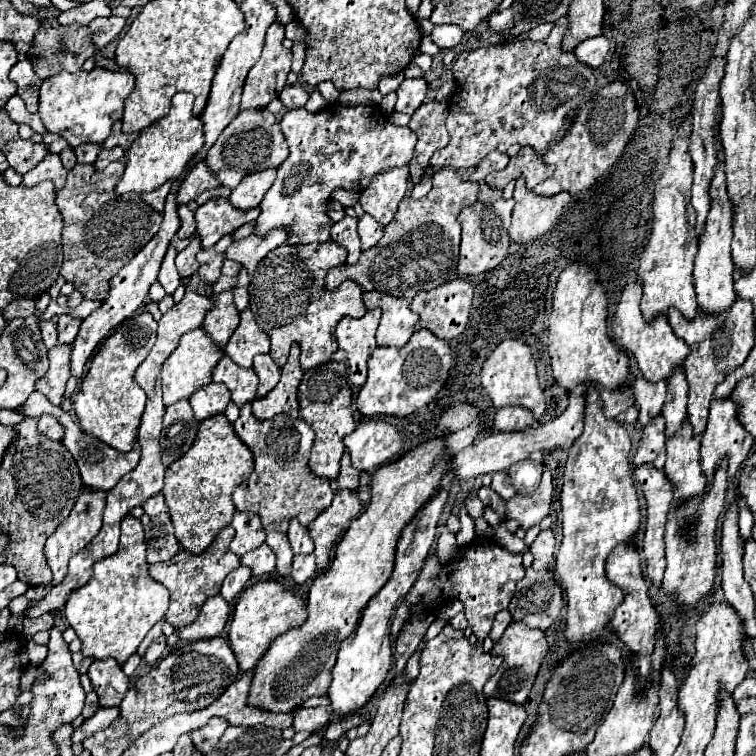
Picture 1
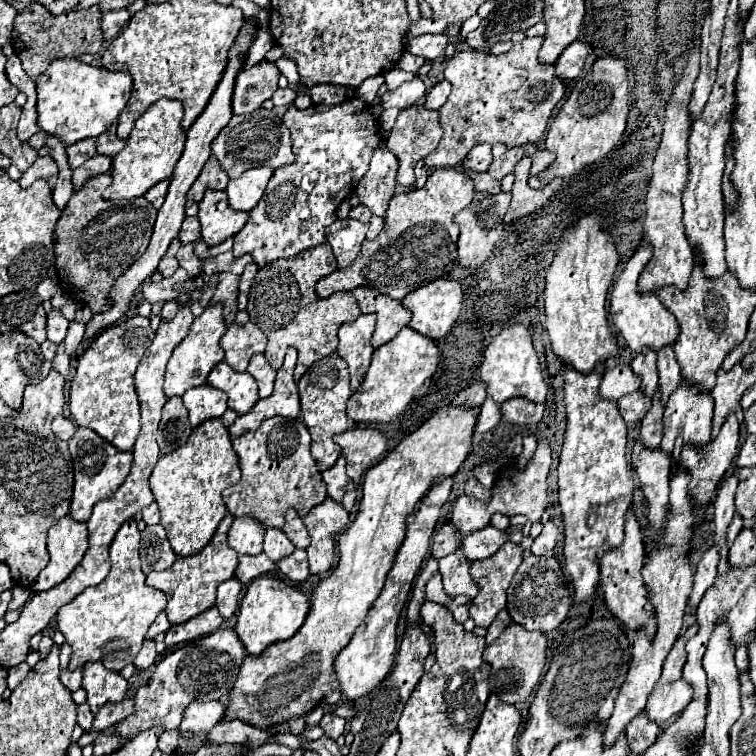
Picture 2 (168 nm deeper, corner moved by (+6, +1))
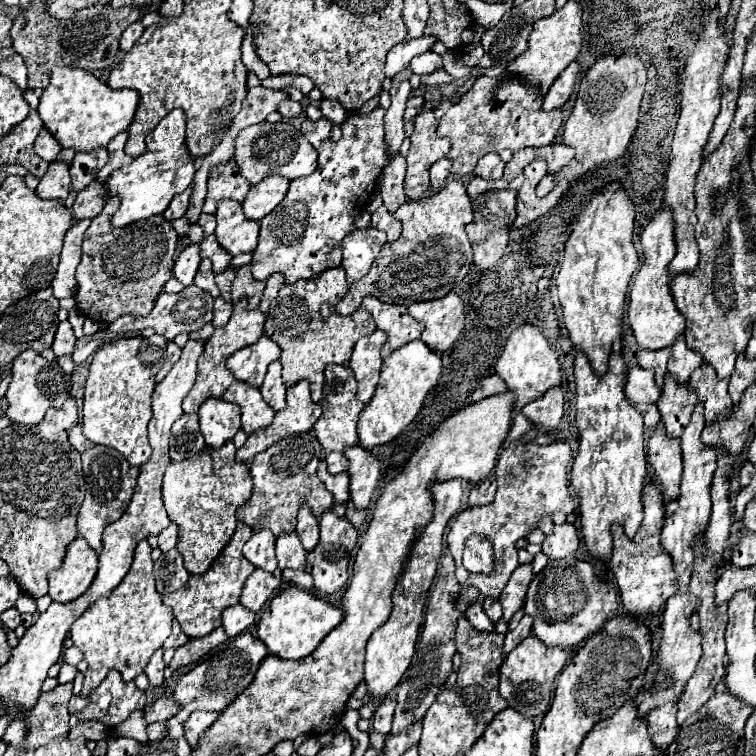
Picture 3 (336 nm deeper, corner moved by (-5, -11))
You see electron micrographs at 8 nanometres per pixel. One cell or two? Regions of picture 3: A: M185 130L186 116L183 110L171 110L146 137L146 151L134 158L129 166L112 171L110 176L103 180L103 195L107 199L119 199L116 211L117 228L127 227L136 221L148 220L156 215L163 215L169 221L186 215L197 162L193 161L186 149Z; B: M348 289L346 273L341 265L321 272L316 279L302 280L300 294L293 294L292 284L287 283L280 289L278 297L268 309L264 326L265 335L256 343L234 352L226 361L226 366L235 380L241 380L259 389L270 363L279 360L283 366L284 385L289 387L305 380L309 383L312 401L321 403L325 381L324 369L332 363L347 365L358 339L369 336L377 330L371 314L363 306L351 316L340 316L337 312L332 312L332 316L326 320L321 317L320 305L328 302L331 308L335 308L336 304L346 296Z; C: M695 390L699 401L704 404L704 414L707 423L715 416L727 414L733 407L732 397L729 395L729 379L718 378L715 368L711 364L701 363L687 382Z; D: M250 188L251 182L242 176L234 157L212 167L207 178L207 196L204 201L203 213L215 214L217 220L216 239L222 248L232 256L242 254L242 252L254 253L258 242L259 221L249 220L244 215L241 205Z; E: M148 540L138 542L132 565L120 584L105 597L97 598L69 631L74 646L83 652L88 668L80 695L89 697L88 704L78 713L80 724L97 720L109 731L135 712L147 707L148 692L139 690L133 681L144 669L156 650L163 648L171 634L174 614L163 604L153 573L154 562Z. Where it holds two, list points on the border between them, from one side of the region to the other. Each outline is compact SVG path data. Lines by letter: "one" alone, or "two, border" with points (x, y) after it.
A: two, border (190, 187), (180, 192), (163, 210), (163, 214)
B: two, border (265, 335), (280, 349), (279, 359)
C: one
D: two, border (241, 202), (230, 198), (222, 199), (216, 205), (215, 213)
E: two, border (132, 681), (126, 681), (115, 669), (111, 669), (89, 693), (89, 696)

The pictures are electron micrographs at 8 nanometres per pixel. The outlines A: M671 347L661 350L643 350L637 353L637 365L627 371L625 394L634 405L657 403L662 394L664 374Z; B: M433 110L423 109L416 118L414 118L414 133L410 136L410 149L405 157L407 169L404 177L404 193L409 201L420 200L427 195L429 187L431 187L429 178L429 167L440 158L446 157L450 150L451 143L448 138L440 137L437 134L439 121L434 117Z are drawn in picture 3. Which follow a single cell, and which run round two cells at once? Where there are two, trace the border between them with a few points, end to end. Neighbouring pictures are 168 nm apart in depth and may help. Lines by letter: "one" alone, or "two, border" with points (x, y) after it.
A: two, border (637, 365), (639, 364), (651, 369), (655, 381), (660, 387)
B: one

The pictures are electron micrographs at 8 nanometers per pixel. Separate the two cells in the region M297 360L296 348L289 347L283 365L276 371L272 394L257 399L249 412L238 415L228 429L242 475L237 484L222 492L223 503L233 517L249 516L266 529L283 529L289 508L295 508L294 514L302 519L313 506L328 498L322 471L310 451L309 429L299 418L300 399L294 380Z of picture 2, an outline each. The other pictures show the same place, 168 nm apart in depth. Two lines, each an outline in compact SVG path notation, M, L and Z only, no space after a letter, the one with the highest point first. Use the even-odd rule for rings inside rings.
M289 347L283 365L276 371L274 389L268 398L257 399L249 412L238 415L235 423L229 427L231 437L241 436L245 432L257 430L263 421L273 416L299 418L300 399L294 371L298 360L296 348Z
M273 416L252 430L232 437L231 443L239 458L241 478L222 492L223 503L233 517L249 516L263 528L283 529L288 518L285 512L295 508L301 519L316 504L328 498L322 471L311 451L311 435L301 418Z

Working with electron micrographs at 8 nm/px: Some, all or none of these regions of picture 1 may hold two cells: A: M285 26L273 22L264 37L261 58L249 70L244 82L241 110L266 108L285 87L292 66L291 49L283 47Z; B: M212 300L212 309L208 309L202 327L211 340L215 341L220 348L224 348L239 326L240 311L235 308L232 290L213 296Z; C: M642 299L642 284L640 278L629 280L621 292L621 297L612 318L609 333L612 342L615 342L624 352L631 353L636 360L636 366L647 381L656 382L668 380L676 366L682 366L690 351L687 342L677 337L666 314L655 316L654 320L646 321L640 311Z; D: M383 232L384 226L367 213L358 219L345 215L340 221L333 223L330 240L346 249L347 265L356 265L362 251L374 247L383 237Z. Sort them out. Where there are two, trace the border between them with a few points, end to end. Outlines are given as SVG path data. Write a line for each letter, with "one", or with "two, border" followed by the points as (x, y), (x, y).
A: one
B: one
C: one
D: two, border (358, 219), (357, 233), (362, 250)

